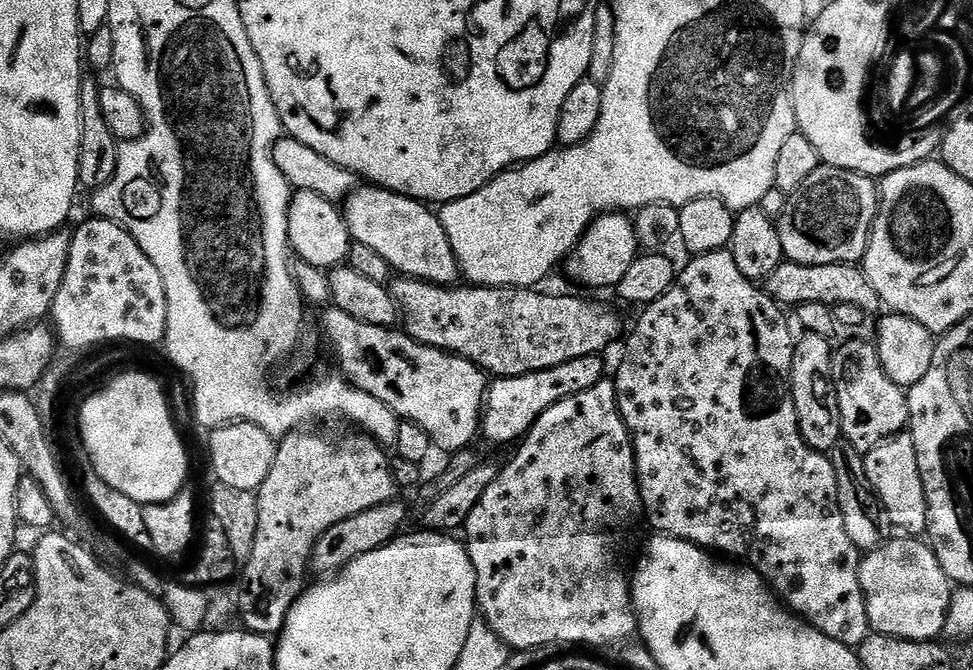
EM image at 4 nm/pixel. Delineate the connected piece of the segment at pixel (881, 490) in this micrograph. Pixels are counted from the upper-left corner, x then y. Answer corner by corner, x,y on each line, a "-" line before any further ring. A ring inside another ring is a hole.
905,430
878,442
869,452
863,453
864,465
870,486
880,499
884,513
893,529
901,528
904,534
924,534
928,531
926,490
918,470
918,454
914,450
911,431

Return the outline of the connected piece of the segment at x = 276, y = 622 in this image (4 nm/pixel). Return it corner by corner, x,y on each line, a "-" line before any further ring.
297,430
288,433
276,445
276,457
270,466
270,474
266,478
266,482
262,482
262,486
256,492
258,502
258,526
257,532
254,534
254,546
250,551
250,556
245,561
242,567
244,573
244,581
240,584
240,616
244,619
243,627
249,632
257,632
269,638
279,637
284,623
290,614
294,602
304,591
306,581
304,575
310,572
310,561
312,559
312,548
316,544
316,540
322,534
326,534
326,530
330,530
330,526
335,526
336,523
344,521
346,518
352,517
354,514
362,514
362,510
370,510
370,506
380,506
386,502
397,499
398,485
396,477
392,475
392,466
390,456
387,456
385,449
381,447
377,441
373,440
367,434
359,434
360,436
352,436
349,440
340,440
337,444
331,444
326,437
320,432
304,432
305,430

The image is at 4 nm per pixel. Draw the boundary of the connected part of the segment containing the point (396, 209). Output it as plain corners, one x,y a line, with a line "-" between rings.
358,186
343,201
342,215
353,241
382,254
393,273
445,286
455,285
461,279
450,238
446,238
439,215
429,205
388,188

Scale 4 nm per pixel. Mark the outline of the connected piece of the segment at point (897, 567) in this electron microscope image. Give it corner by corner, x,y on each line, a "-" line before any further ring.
900,539
904,540
885,540
861,559
860,585
864,591
868,623
871,631
881,636
935,641
946,626
954,585
923,539

